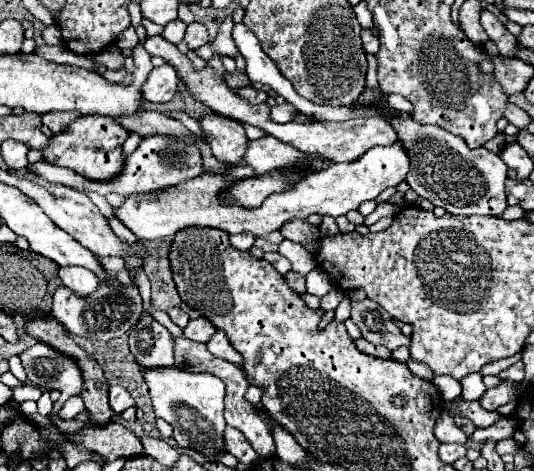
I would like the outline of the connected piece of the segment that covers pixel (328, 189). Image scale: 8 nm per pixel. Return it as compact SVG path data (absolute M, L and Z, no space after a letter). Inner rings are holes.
M395 142L393 146L371 148L355 162L331 164L329 168L317 174L307 174L287 190L273 192L273 196L267 196L267 200L263 200L259 208L247 210L241 208L235 200L223 198L223 192L231 190L233 184L243 178L253 178L257 174L251 166L241 164L237 168L229 168L229 172L221 172L221 176L209 176L209 172L203 172L193 180L185 180L161 192L129 196L121 208L113 210L113 216L121 224L125 224L137 236L137 240L159 240L165 236L173 236L173 232L183 230L187 226L209 226L225 230L229 234L251 232L255 236L263 236L267 232L281 230L283 224L295 218L305 220L311 214L341 216L349 210L357 210L365 200L375 200L385 188L395 188L399 182L403 182L407 172L409 156L403 146Z

